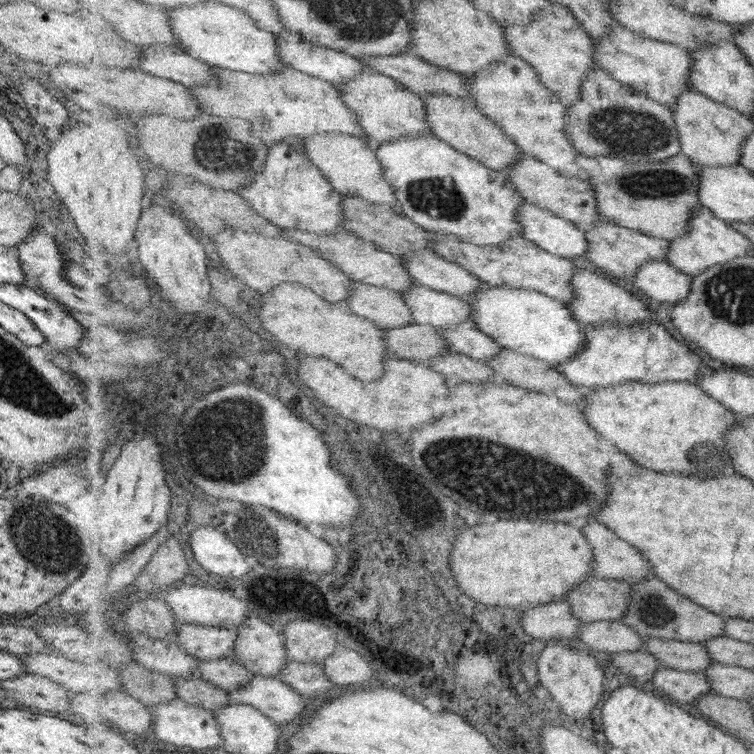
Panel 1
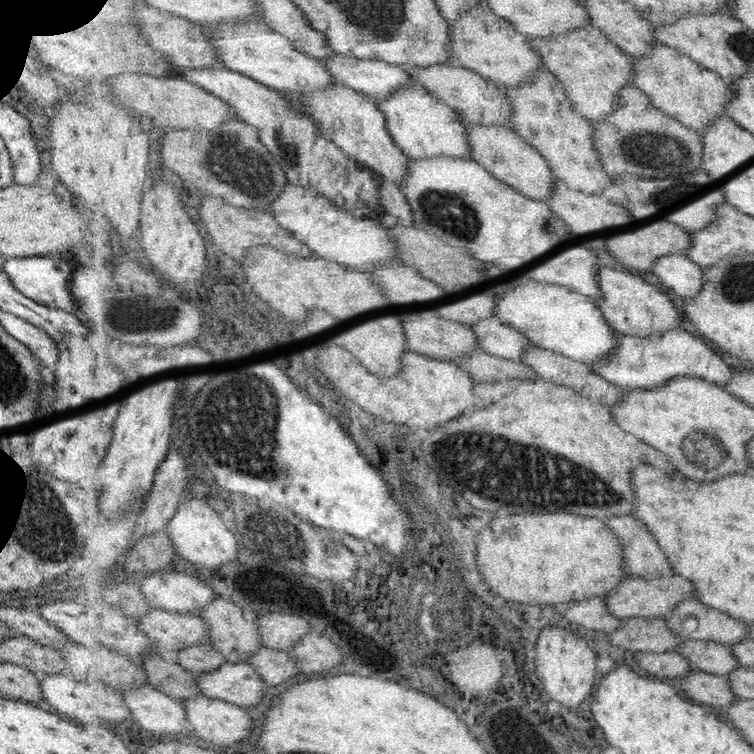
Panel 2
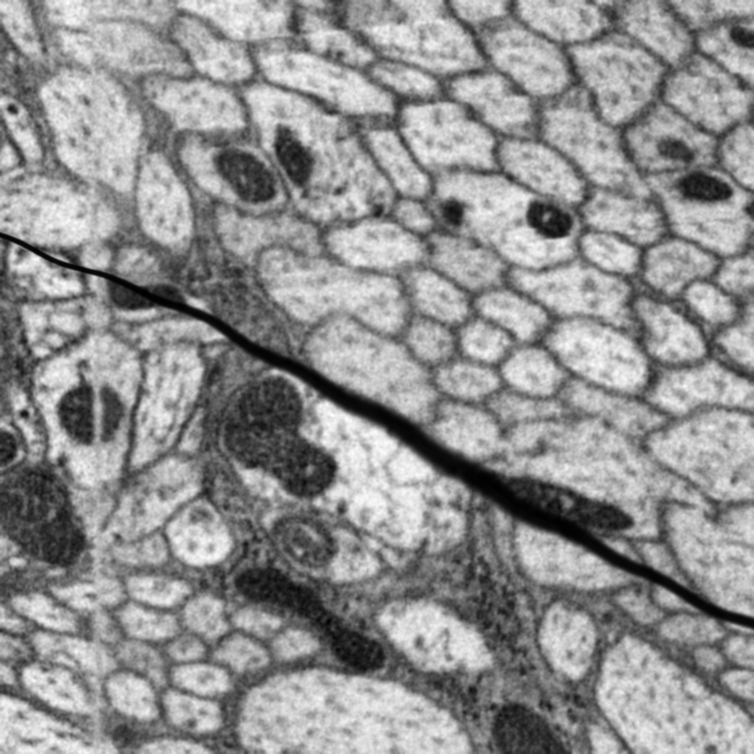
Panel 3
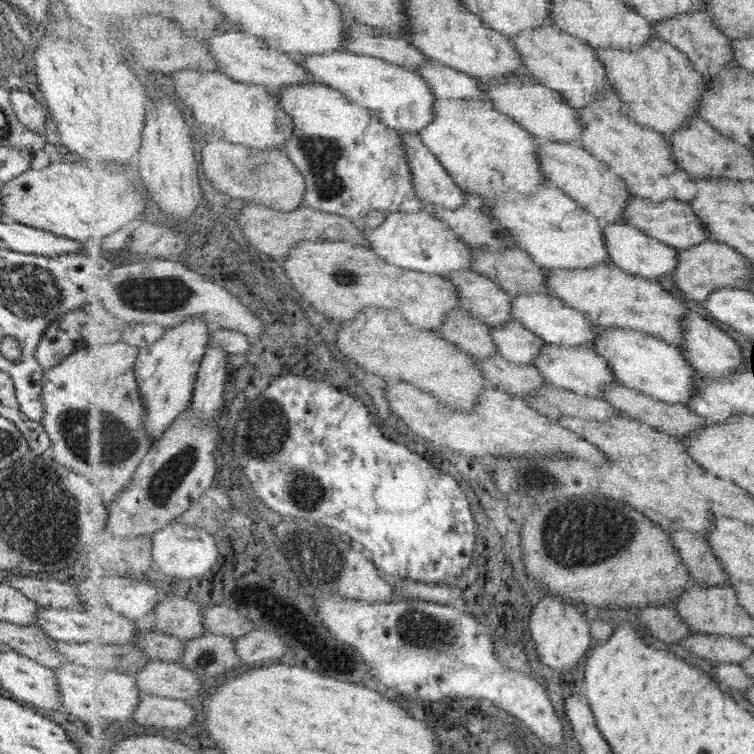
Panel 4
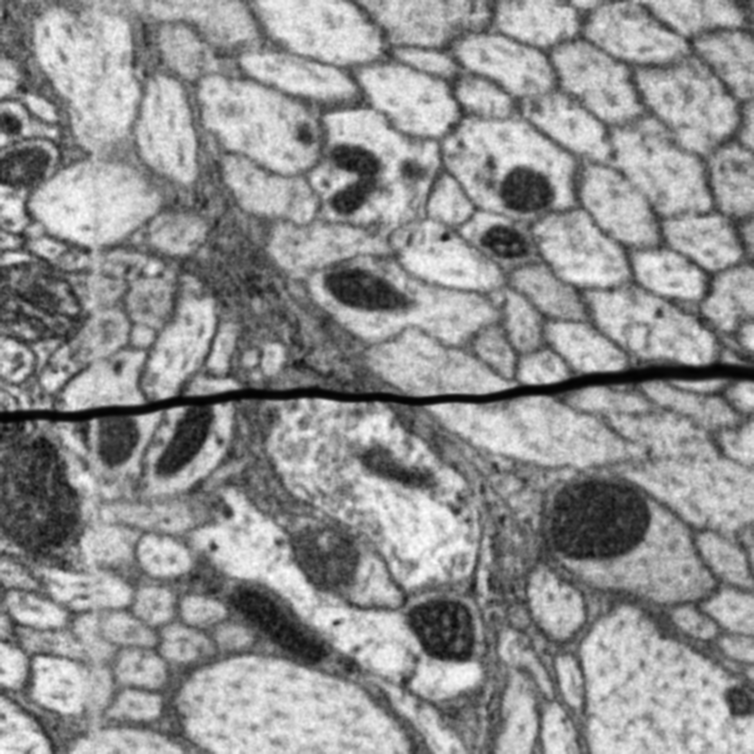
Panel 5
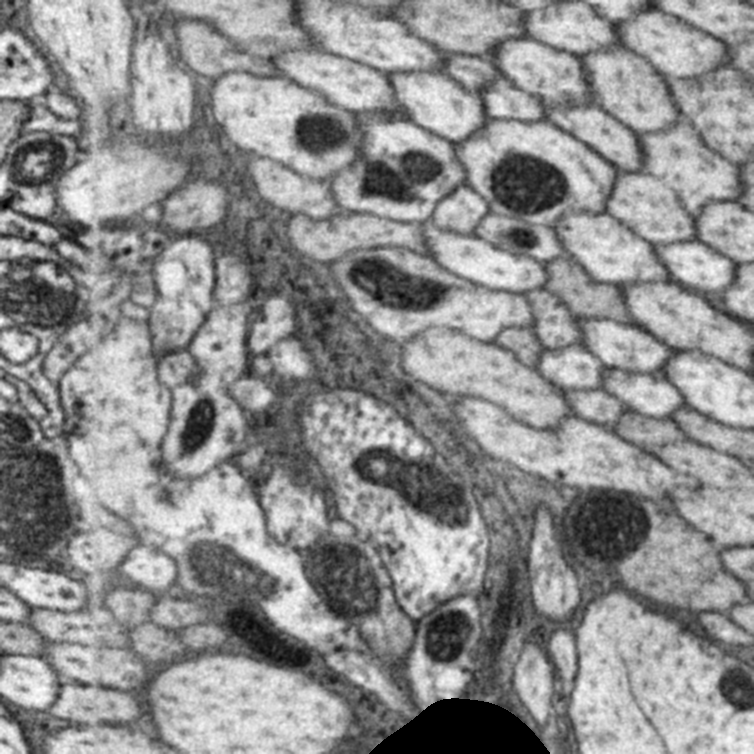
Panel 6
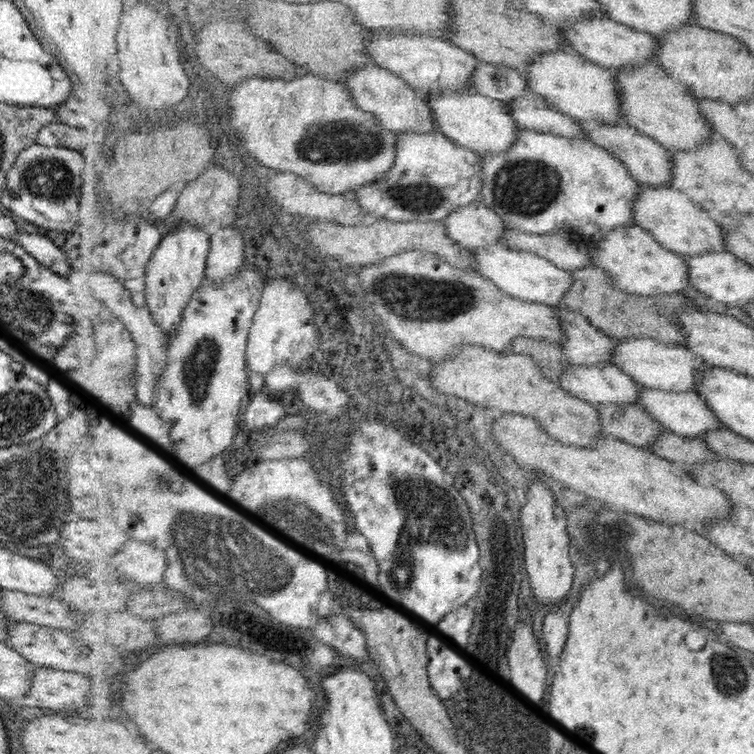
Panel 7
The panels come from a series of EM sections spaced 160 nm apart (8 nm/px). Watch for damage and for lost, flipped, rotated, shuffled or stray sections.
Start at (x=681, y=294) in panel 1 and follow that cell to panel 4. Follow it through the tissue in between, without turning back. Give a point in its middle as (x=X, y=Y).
(x=741, y=309)

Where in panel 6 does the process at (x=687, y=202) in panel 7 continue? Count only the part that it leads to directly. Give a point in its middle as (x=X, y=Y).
(x=652, y=210)

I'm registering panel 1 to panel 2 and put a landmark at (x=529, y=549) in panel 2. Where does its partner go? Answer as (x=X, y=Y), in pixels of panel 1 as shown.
(x=531, y=553)

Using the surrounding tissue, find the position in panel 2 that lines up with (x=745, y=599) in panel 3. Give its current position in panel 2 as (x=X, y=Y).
(x=750, y=582)

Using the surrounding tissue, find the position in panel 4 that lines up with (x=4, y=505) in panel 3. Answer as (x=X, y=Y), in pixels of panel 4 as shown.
(x=2, y=510)

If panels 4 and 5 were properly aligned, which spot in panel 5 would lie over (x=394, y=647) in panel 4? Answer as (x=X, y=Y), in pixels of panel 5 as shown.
(x=394, y=641)

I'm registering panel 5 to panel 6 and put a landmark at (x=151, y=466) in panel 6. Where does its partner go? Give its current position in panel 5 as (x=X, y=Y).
(x=150, y=456)

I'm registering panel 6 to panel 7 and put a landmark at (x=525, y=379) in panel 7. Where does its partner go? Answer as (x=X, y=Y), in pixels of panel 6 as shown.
(x=530, y=372)

